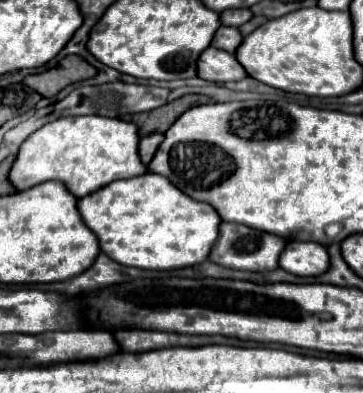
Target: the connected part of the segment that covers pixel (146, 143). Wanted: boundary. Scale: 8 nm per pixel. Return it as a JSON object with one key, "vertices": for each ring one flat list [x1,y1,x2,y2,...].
{"vertices":[[151,133,151,135,147,135,147,137,141,139,141,143,139,143,139,155,141,155,143,165,149,165,149,161,153,159,153,155,155,155,155,151,161,145,163,139,165,139,163,133]]}

